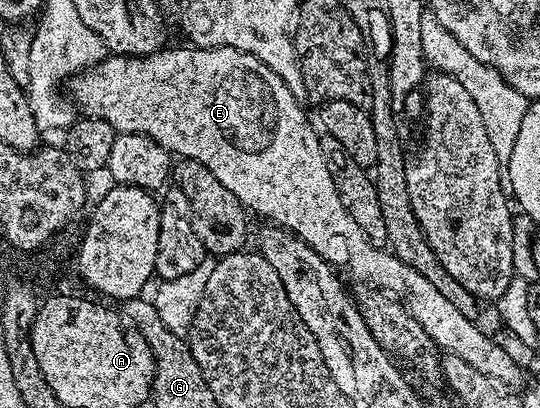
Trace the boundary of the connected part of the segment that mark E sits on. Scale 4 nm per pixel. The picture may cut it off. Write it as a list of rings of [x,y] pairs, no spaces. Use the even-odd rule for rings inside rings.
[[[168,45],[159,51],[155,51],[153,55],[109,54],[95,67],[89,67],[87,71],[82,71],[79,75],[73,75],[70,80],[70,88],[72,87],[72,95],[76,98],[77,104],[75,103],[75,106],[78,111],[78,106],[80,106],[79,114],[90,118],[101,118],[102,121],[109,122],[117,133],[138,133],[139,135],[150,137],[155,143],[162,145],[162,149],[166,149],[173,156],[181,159],[193,159],[202,165],[206,165],[206,169],[210,169],[210,173],[214,173],[214,177],[218,177],[218,181],[222,181],[222,185],[226,185],[226,189],[230,189],[230,193],[234,193],[234,197],[238,197],[240,204],[251,212],[253,216],[255,216],[254,214],[261,215],[264,221],[271,221],[275,226],[282,227],[285,231],[291,231],[296,238],[301,239],[306,245],[310,245],[310,249],[314,249],[314,253],[318,253],[318,257],[322,257],[322,261],[326,261],[333,269],[339,269],[345,276],[348,274],[350,278],[357,279],[360,283],[368,283],[364,285],[369,288],[383,291],[403,300],[404,308],[422,325],[422,329],[435,341],[437,348],[441,352],[454,357],[462,357],[462,361],[466,361],[466,365],[478,369],[478,373],[486,373],[486,377],[494,377],[503,383],[516,385],[516,382],[520,379],[520,367],[512,360],[511,353],[502,344],[495,343],[488,335],[483,335],[475,327],[477,324],[473,320],[464,317],[457,309],[454,309],[453,305],[450,305],[450,302],[446,301],[446,298],[442,297],[442,294],[434,289],[434,285],[430,285],[430,281],[426,281],[426,277],[422,277],[422,273],[410,269],[410,265],[406,265],[397,255],[392,254],[391,250],[375,247],[366,237],[366,233],[362,233],[362,229],[358,229],[358,224],[350,217],[346,205],[342,205],[342,197],[338,197],[338,189],[334,189],[334,177],[330,177],[330,169],[326,169],[326,157],[322,157],[322,145],[320,144],[320,135],[317,128],[315,126],[312,128],[308,124],[308,115],[300,108],[302,106],[301,100],[296,99],[294,93],[290,93],[290,89],[284,84],[282,77],[278,77],[278,73],[274,73],[274,69],[267,67],[258,57],[233,47],[183,46],[171,47],[171,45]]]

